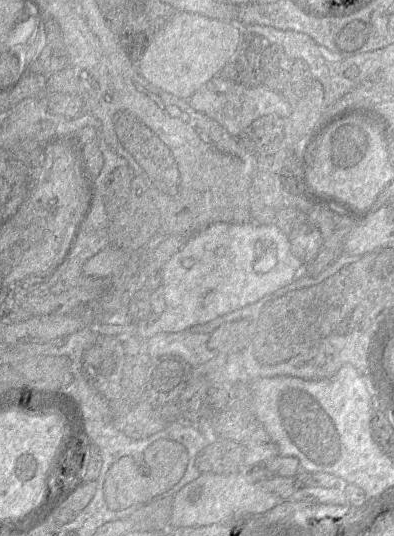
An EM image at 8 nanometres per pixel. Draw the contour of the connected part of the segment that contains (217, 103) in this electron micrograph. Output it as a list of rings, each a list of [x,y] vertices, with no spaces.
[[[218,76],[201,86],[188,102],[192,108],[216,121],[233,137],[260,116],[275,114],[288,118],[293,111],[293,106],[285,98],[263,85],[256,88],[245,88],[235,81],[227,81]]]

